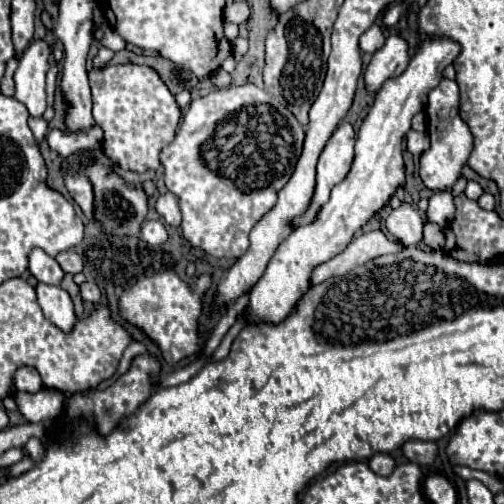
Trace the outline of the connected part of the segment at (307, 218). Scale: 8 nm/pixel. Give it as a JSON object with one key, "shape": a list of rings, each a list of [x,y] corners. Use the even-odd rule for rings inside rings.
{"shape":[[[349,123],[339,125],[331,139],[327,141],[319,163],[317,163],[317,185],[315,185],[315,193],[313,199],[309,203],[309,207],[305,209],[303,215],[295,217],[291,221],[291,227],[299,227],[299,225],[307,225],[311,221],[315,221],[315,213],[319,213],[319,209],[327,203],[327,197],[331,193],[331,189],[343,181],[343,177],[347,177],[351,163],[353,163],[353,145],[355,145],[355,131]]]}

